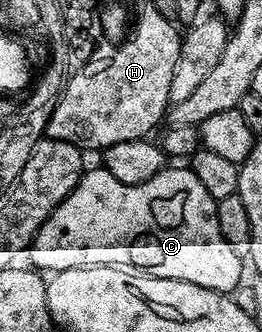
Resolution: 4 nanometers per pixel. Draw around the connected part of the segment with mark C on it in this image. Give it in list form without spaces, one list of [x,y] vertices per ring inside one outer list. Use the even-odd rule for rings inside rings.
[[[103,167],[96,169],[89,168],[84,176],[80,178],[76,185],[76,190],[70,195],[66,195],[66,199],[62,199],[62,203],[58,203],[58,207],[46,219],[46,223],[36,232],[36,237],[32,240],[32,244],[26,250],[26,257],[29,257],[31,264],[37,270],[45,271],[55,275],[66,271],[67,269],[77,269],[78,267],[94,267],[95,265],[118,265],[133,271],[139,271],[141,274],[150,277],[161,277],[162,279],[178,279],[179,281],[189,281],[198,287],[206,287],[213,289],[219,293],[231,294],[233,290],[241,284],[240,276],[244,273],[244,265],[242,255],[234,247],[230,247],[230,243],[226,243],[226,239],[222,239],[222,231],[218,227],[218,219],[216,218],[216,200],[210,195],[210,191],[206,191],[206,187],[202,187],[202,183],[198,183],[198,175],[192,173],[191,168],[172,169],[165,167],[158,175],[154,175],[154,179],[146,179],[146,183],[138,183],[137,185],[127,185],[126,183],[118,183],[118,179],[114,179],[114,175],[110,175],[110,171],[106,171]]]

